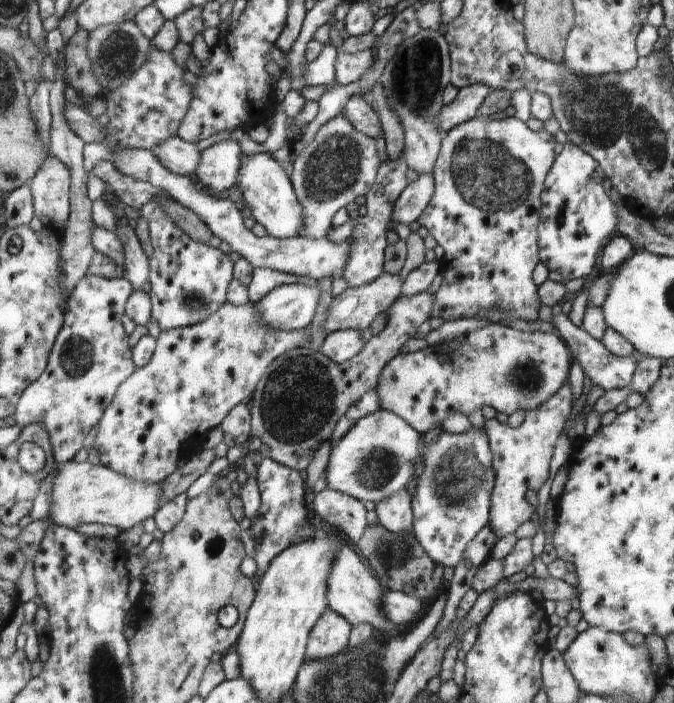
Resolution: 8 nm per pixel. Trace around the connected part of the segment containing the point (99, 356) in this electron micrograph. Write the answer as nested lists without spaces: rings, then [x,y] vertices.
[[[90,273],[84,278],[69,298],[67,320],[46,372],[19,402],[16,424],[22,428],[32,424],[47,426],[60,466],[72,462],[80,454],[88,434],[94,426],[100,425],[119,388],[137,370],[135,351],[122,322],[135,291],[136,287],[125,276],[106,278]]]

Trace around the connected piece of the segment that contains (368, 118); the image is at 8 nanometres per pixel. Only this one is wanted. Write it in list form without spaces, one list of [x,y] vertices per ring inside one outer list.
[[[350,96],[341,115],[347,118],[348,122],[353,123],[357,131],[372,135],[372,138],[383,137],[383,128],[378,115],[374,113],[372,106],[366,103],[362,96]]]

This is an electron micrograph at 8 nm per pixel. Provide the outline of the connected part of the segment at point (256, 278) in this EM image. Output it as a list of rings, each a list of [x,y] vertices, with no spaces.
[[[256,267],[253,269],[250,284],[247,286],[250,302],[258,303],[274,289],[279,286],[289,284],[306,284],[306,286],[314,286],[316,280],[312,278],[298,278],[294,274],[286,274],[284,272],[270,270],[269,268]]]

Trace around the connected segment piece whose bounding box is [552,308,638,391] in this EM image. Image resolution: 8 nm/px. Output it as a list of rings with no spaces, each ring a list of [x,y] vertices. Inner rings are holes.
[[[553,308],[553,326],[558,330],[560,336],[572,347],[572,354],[576,355],[576,361],[581,366],[584,376],[589,377],[592,384],[600,386],[603,390],[618,390],[630,386],[634,372],[636,372],[636,356],[619,357],[612,354],[601,340],[592,338],[582,327],[575,326],[568,315],[564,314],[560,308]]]

